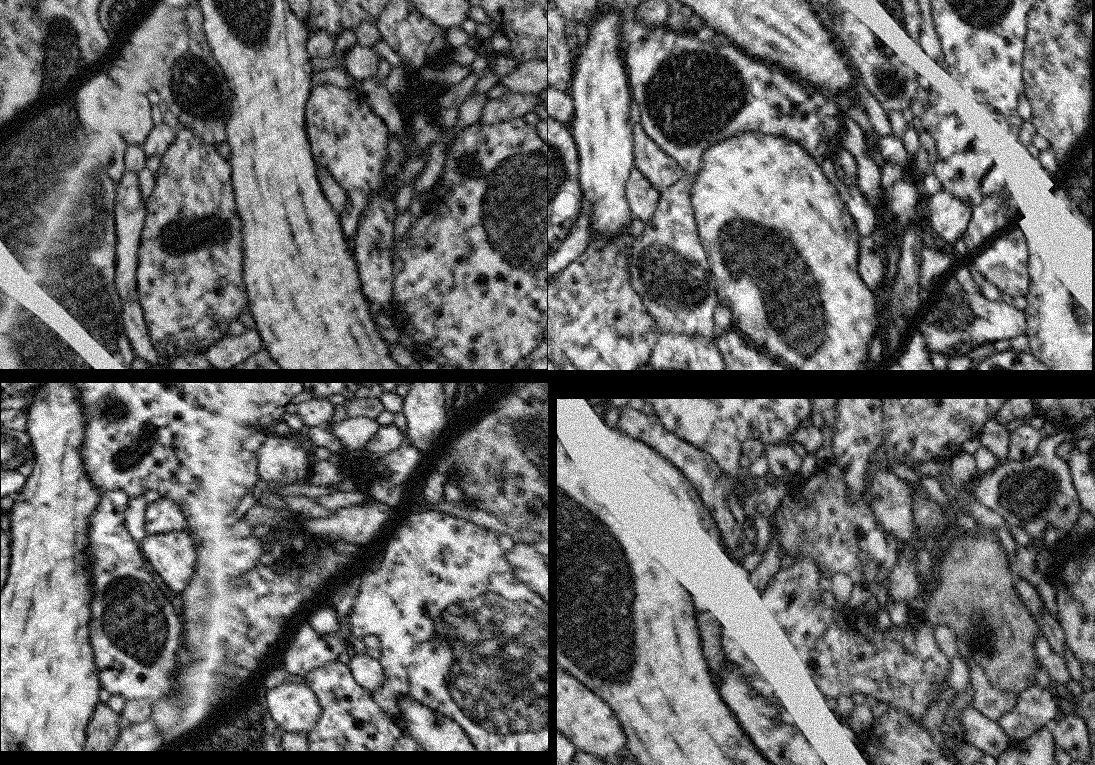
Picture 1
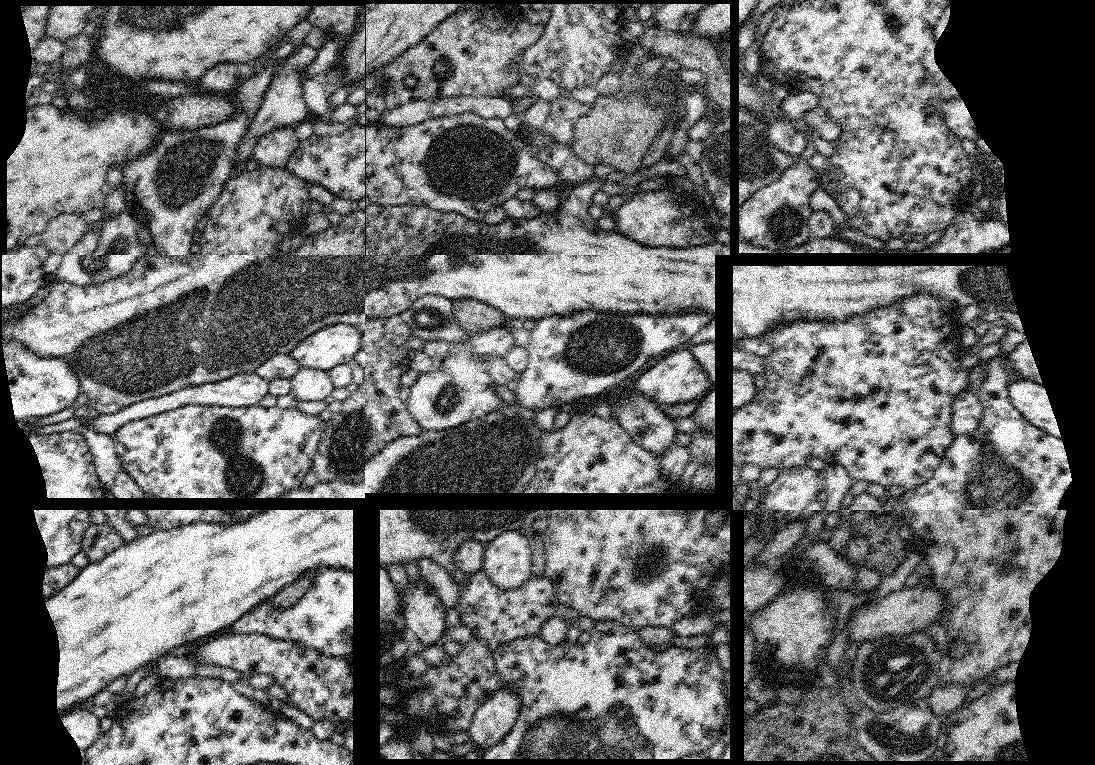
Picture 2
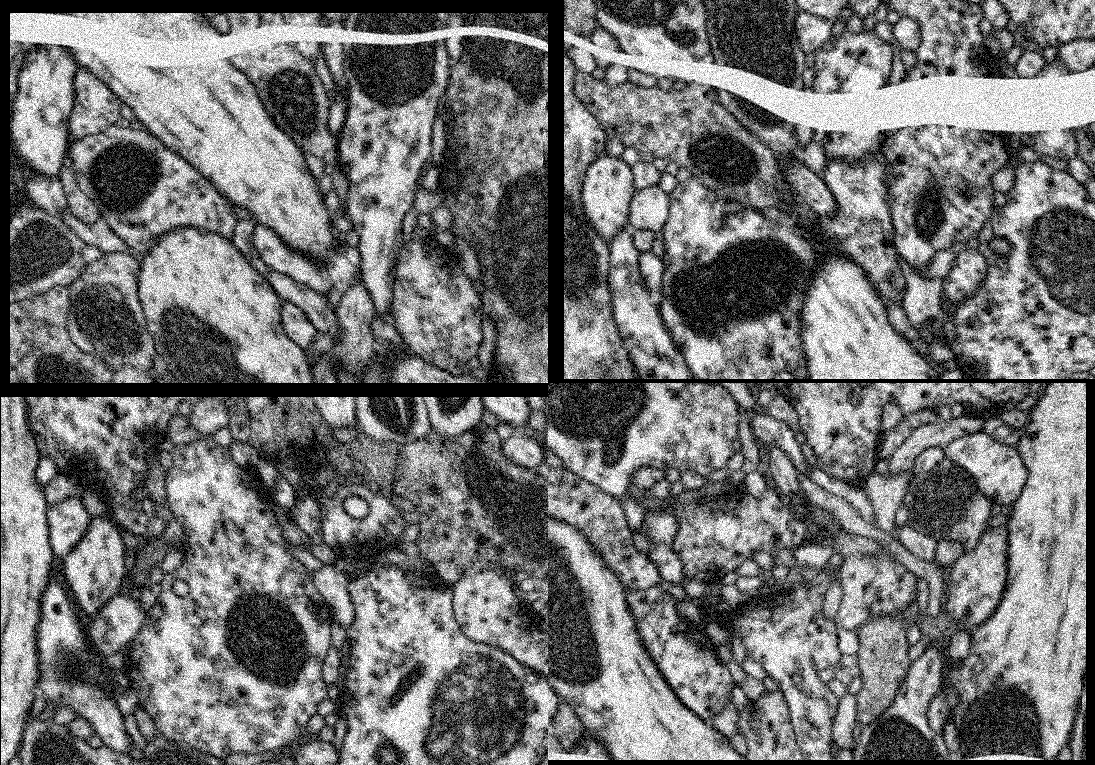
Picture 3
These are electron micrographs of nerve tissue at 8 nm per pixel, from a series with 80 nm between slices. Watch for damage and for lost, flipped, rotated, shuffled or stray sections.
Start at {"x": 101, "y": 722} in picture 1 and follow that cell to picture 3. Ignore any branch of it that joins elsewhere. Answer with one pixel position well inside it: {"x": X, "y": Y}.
{"x": 579, "y": 16}

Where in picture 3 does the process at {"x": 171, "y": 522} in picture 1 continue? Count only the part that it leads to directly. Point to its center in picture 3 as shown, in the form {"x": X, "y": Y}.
{"x": 69, "y": 521}

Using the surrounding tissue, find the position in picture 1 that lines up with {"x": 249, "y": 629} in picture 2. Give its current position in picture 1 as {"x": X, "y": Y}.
{"x": 356, "y": 228}

